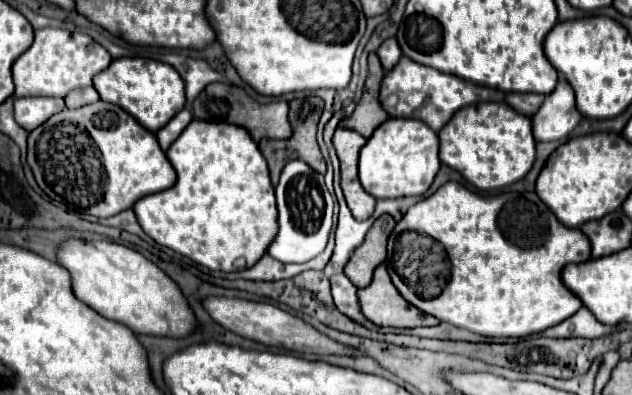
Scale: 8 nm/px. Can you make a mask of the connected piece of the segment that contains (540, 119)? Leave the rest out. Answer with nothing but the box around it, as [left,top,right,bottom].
[531,75,581,141]

